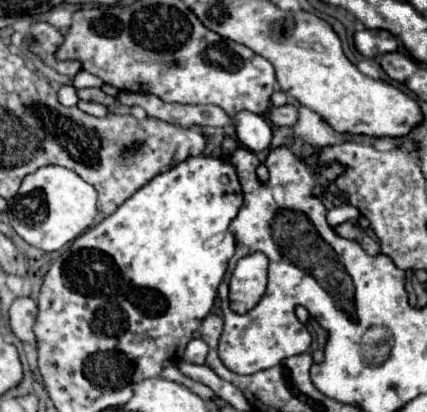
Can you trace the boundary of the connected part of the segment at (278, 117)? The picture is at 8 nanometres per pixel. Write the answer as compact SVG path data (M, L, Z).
M290 104L286 106L272 106L270 122L274 126L294 126L298 122L298 110Z

